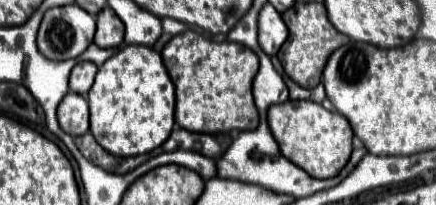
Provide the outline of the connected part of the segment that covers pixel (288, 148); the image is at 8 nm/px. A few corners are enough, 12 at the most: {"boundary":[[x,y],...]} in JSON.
{"boundary":[[310,100],[268,108],[280,154],[314,178],[352,152],[344,116]]}

